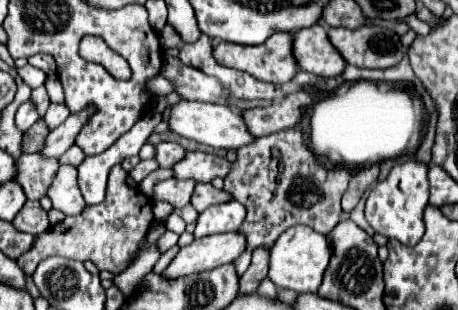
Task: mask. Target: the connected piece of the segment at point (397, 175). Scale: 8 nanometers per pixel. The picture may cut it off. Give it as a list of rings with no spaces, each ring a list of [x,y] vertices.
[[[418,159],[396,163],[390,175],[378,183],[366,199],[366,221],[370,227],[404,245],[416,245],[424,235],[424,209],[428,205],[428,165]]]

